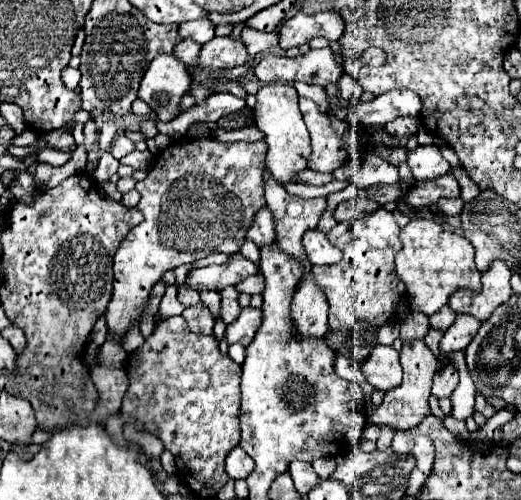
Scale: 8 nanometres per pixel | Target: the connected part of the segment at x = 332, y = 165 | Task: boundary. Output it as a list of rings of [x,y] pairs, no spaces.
[[[299,98],[299,108],[311,132],[313,152],[307,160],[307,168],[323,174],[333,174],[347,162],[347,148],[343,146],[343,138],[335,132],[329,116],[325,116],[313,100]]]

